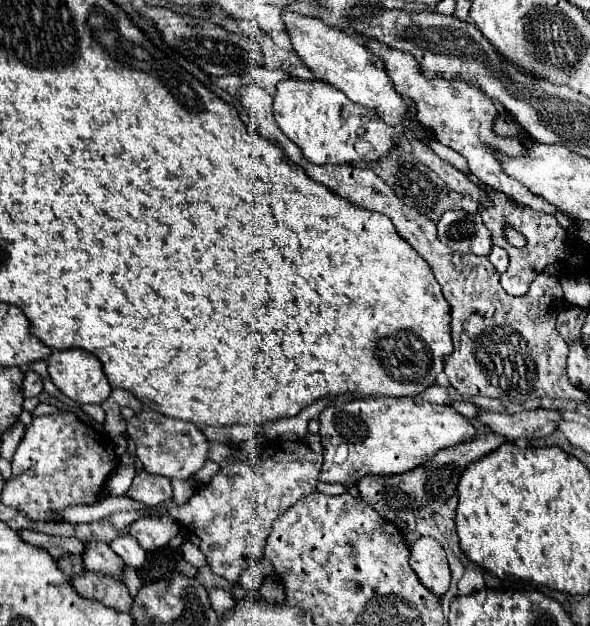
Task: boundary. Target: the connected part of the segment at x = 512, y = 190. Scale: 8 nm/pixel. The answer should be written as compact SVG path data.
M364 39L364 41L366 41L364 43L366 49L372 51L374 55L378 55L386 63L386 73L390 75L394 89L400 91L400 95L410 97L418 105L418 121L426 129L430 129L432 135L440 143L452 147L462 157L466 157L468 169L478 181L514 197L516 201L528 205L534 211L556 215L558 207L554 207L552 203L546 203L546 199L534 195L528 187L522 187L522 183L518 183L516 179L510 179L510 175L502 173L498 155L502 153L502 155L508 155L510 159L522 157L522 155L526 155L526 147L518 137L500 137L494 133L494 119L496 119L498 111L496 111L492 99L482 95L482 91L478 91L478 87L474 87L470 83L462 83L462 79L456 81L456 79L424 77L422 69L418 67L418 61L412 55L408 55L408 51L394 51L392 47L382 47L382 43L374 43L372 39Z

